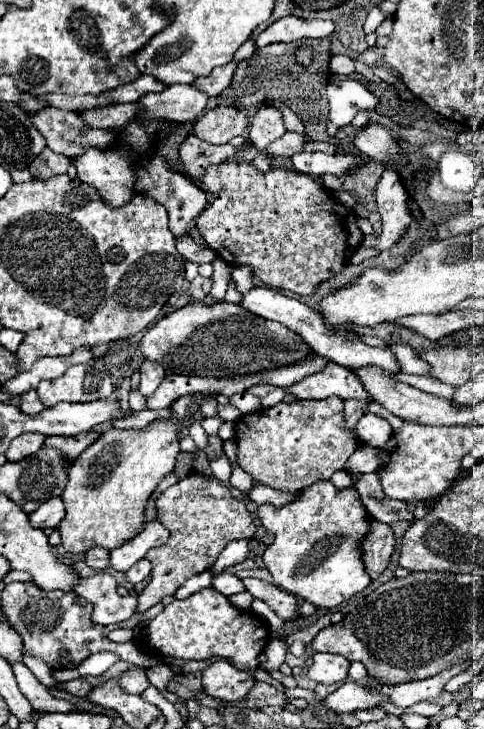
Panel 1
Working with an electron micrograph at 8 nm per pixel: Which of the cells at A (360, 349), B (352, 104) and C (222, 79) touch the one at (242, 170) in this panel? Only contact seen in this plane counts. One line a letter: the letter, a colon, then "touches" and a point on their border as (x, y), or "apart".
A: touches (272, 288)
B: apart
C: apart

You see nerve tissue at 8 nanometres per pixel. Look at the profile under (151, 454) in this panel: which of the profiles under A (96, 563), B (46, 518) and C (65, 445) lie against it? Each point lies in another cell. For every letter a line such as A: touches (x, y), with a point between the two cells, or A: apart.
A: touches (98, 547)
B: touches (64, 511)
C: touches (89, 445)

